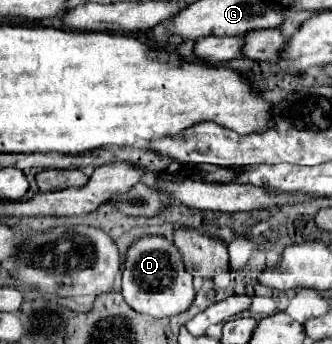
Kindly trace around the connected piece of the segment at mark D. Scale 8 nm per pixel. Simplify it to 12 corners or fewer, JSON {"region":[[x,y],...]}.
{"region":[[164,236],[130,246],[122,296],[170,318],[192,306],[192,276]]}

